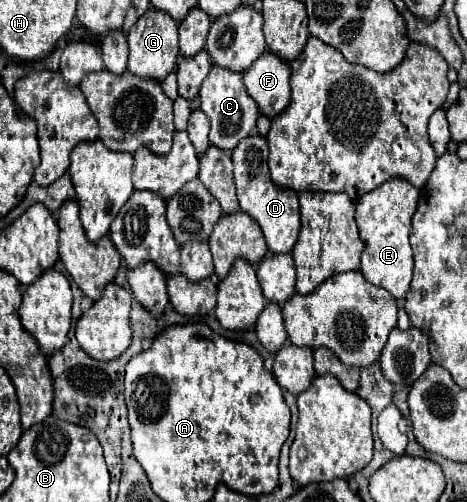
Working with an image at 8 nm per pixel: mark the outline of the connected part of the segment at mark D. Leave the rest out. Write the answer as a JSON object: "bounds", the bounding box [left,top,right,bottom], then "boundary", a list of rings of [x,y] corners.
{"bounds":[231,134,299,254],"boundary":[[[249,134],[239,142],[239,146],[231,152],[233,158],[233,174],[235,174],[235,184],[237,184],[237,196],[241,210],[247,212],[251,218],[257,220],[261,226],[267,248],[273,254],[281,252],[291,252],[297,236],[299,236],[299,202],[297,202],[297,192],[291,188],[277,186],[271,176],[269,176],[269,164],[267,164],[267,140],[259,134]]]}

